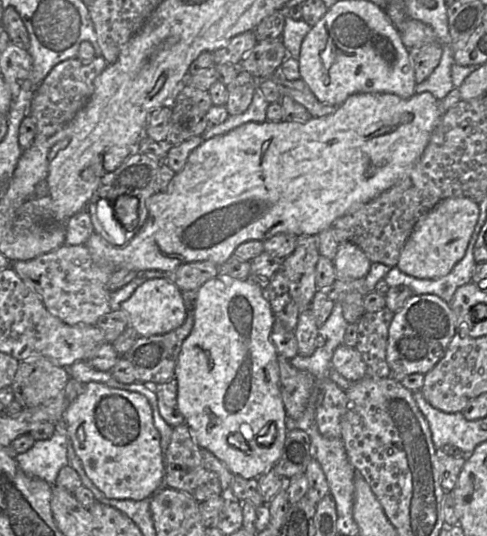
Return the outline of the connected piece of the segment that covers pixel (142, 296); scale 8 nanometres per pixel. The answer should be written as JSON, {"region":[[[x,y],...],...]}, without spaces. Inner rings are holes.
{"region":[[[154,278],[143,282],[131,297],[121,304],[121,310],[127,313],[129,327],[134,328],[139,337],[168,333],[180,327],[187,315],[186,301],[181,290],[167,278]]]}

